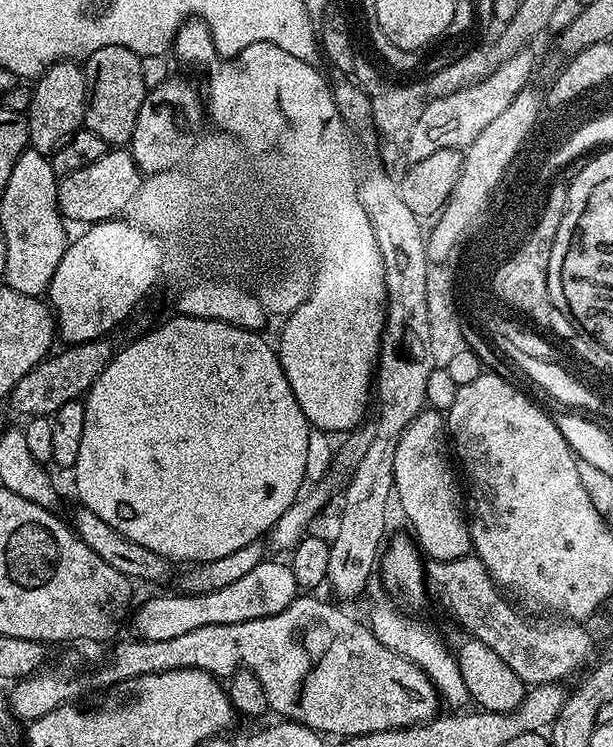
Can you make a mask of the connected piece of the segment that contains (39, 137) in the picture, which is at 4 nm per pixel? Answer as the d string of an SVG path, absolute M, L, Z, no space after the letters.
M58 60L31 85L32 97L26 113L28 117L28 142L38 154L51 157L76 132L84 122L84 106L88 103L90 85L79 63Z

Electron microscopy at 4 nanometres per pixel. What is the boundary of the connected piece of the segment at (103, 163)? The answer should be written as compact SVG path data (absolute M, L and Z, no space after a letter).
M113 147L102 158L94 158L82 170L66 174L58 180L58 206L65 221L77 220L80 226L101 224L103 220L123 217L132 207L140 189L142 174L134 162L131 151Z

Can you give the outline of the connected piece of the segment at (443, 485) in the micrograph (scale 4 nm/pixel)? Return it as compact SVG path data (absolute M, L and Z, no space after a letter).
M425 409L400 436L394 458L394 494L415 530L413 533L421 551L436 561L454 561L469 555L472 549L471 525L466 519L464 492L451 463L445 417L435 409Z

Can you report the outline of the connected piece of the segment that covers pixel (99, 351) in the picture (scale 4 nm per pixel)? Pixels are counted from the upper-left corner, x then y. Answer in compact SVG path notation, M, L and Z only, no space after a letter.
M101 338L91 340L85 344L73 344L61 347L61 352L49 355L36 364L23 376L14 386L14 390L6 397L7 403L12 403L16 412L21 412L24 418L34 416L46 416L51 418L66 402L80 400L88 391L90 386L106 370L106 366L112 361L114 347L111 339Z

